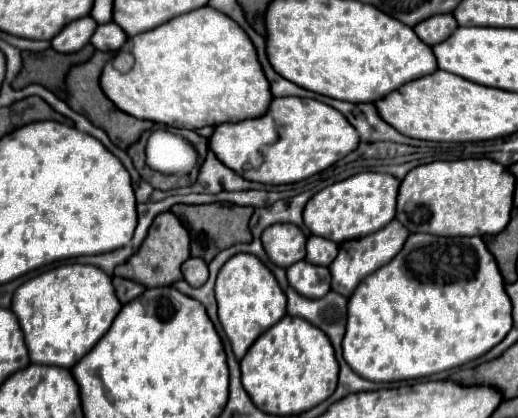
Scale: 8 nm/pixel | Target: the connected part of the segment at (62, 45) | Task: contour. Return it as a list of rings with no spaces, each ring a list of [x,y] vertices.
[[[92,16],[70,22],[56,38],[52,38],[52,48],[58,52],[64,52],[64,54],[78,52],[90,42],[96,28],[98,28],[98,24]]]

